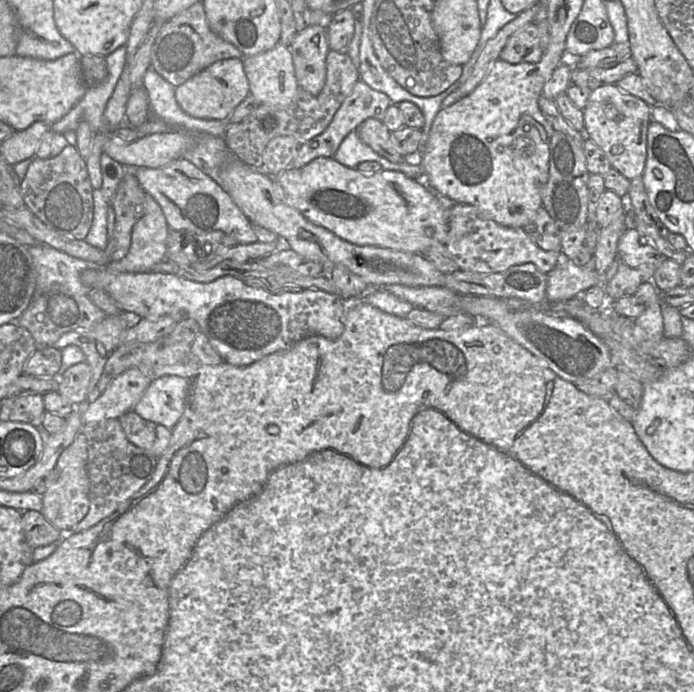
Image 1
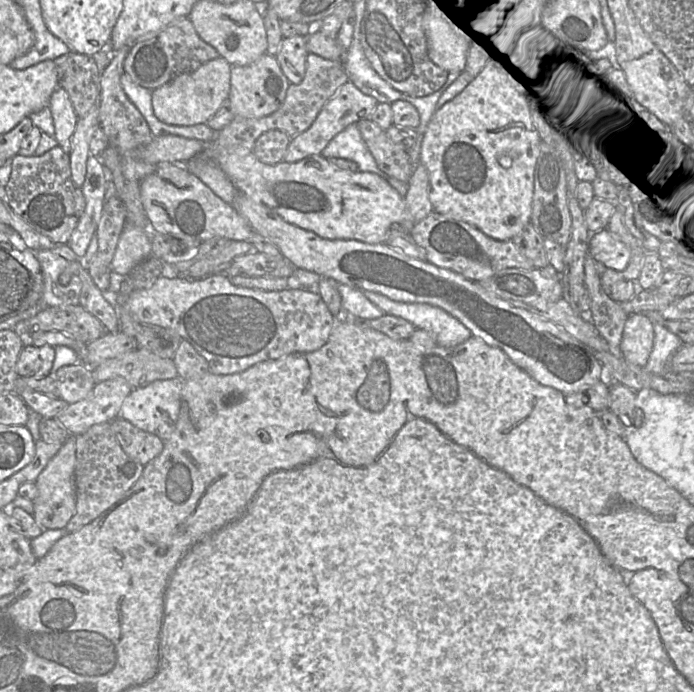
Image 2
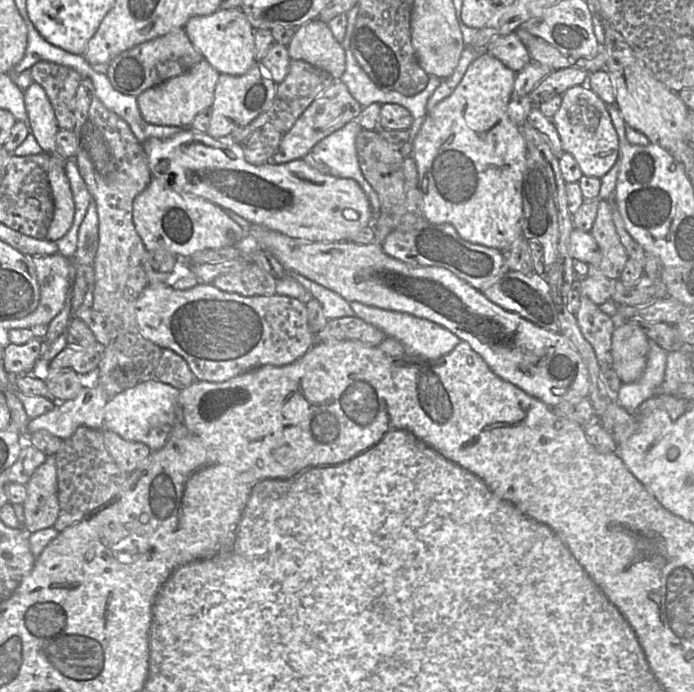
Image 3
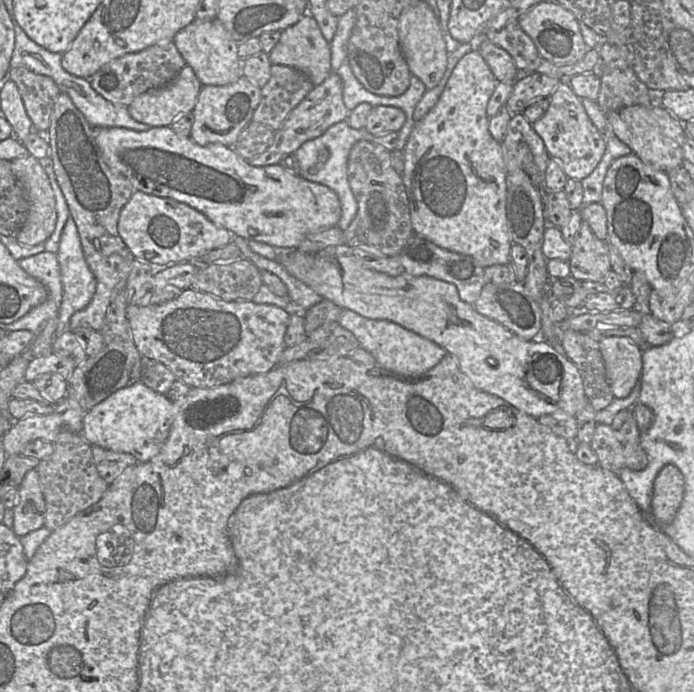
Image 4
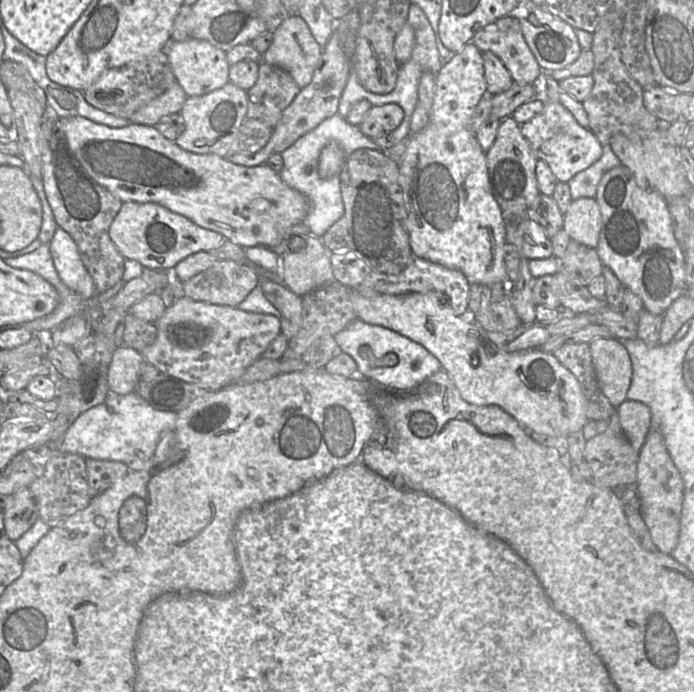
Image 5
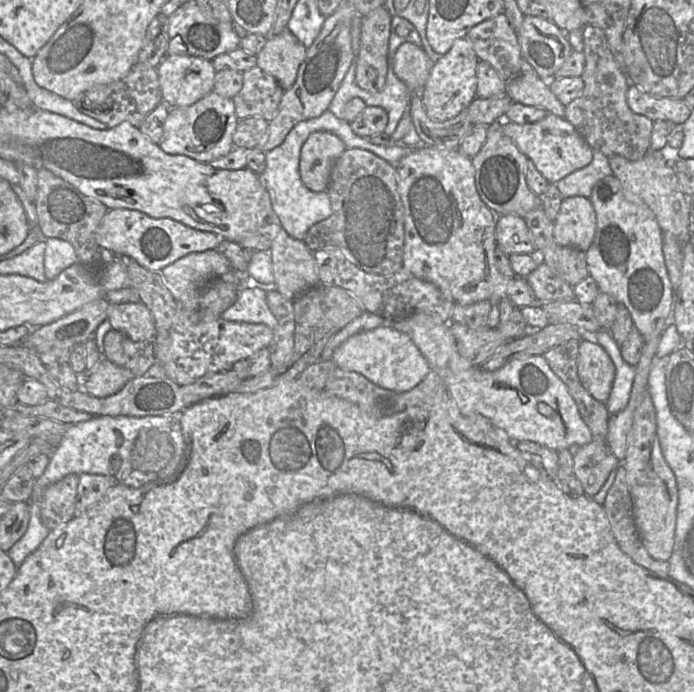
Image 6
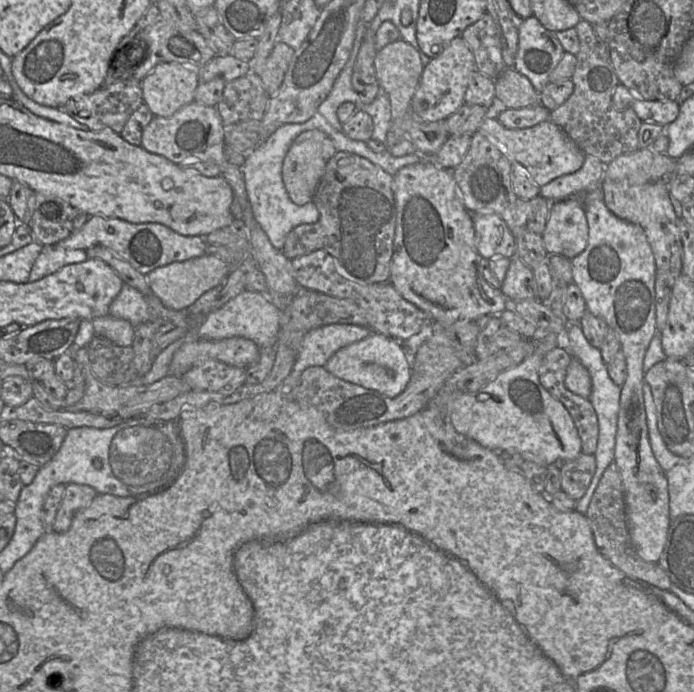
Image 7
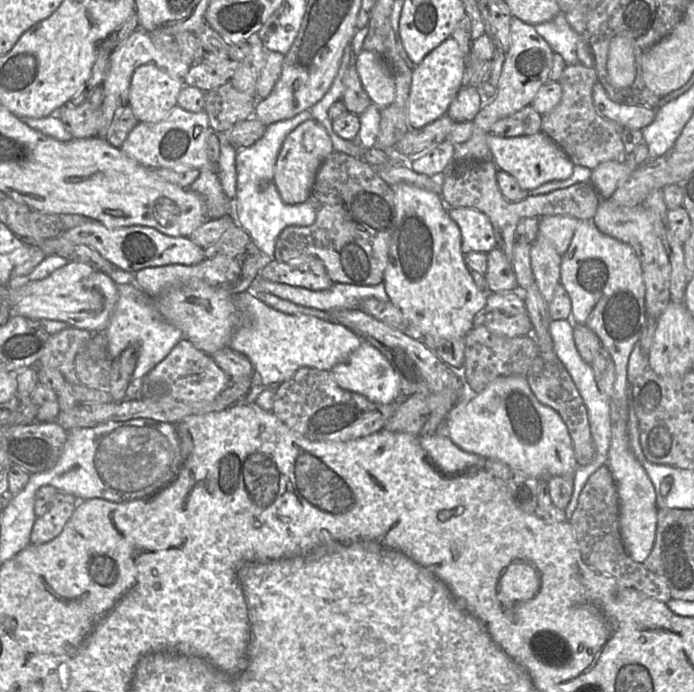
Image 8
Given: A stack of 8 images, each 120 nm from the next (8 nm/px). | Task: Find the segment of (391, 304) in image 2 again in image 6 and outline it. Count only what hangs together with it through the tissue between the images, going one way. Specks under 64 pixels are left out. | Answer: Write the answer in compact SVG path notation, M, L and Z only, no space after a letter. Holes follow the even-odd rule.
M391 324L351 336L334 351L332 361L341 370L359 373L373 384L395 392L410 391L432 370L410 336Z

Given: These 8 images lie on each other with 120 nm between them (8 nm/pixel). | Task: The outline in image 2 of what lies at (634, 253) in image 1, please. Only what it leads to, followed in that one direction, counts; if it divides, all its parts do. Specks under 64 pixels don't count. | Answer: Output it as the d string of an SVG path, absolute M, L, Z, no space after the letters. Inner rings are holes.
M607 229L591 234L588 254L607 268L624 270L630 260L631 250Z

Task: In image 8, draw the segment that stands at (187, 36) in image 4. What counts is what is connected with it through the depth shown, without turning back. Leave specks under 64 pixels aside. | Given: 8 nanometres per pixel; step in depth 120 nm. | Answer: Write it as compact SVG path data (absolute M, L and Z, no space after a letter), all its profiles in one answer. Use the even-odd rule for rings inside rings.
M142 65L136 68L132 75L127 105L139 123L160 122L177 106L178 94L184 86L182 79L172 78L154 65Z

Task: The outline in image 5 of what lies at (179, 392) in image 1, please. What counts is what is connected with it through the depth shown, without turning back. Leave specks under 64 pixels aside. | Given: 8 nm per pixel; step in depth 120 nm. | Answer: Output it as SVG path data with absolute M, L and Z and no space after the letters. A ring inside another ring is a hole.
M134 391L126 395L109 394L105 401L80 414L58 443L56 450L78 454L86 459L123 462L130 471L149 471L162 465L174 448L177 415L173 412L156 410Z

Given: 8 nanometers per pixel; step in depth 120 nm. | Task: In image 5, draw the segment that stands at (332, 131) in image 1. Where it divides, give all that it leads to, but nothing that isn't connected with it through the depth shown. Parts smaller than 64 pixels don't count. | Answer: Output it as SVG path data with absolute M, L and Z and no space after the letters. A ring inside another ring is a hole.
M337 29L332 33L322 49L321 60L315 69L311 82L300 90L291 104L283 111L267 144L255 153L234 151L226 159L234 164L253 167L266 163L274 154L281 154L292 146L301 136L310 132L325 119L337 114L339 101L349 77L349 62L345 56L341 33Z

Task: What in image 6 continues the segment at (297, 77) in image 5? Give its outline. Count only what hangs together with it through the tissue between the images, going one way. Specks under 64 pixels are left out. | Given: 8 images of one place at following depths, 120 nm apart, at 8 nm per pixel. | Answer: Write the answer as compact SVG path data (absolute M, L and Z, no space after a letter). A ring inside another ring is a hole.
M286 27L276 36L267 36L267 42L257 55L257 66L273 76L286 91L294 84L298 68L307 48Z

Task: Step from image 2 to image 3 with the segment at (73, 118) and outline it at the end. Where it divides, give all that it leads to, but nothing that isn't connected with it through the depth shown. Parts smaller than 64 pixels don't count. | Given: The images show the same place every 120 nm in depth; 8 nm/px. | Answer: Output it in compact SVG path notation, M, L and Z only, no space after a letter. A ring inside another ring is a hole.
M36 83L27 87L24 90L24 103L29 134L34 135L42 151L53 151L60 127L55 110L42 87Z

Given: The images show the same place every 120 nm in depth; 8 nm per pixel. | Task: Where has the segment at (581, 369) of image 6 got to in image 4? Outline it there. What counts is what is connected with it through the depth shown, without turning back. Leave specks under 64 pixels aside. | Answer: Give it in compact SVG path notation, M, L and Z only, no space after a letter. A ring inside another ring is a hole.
M623 336L603 337L599 347L614 398L627 397L641 376L642 347Z

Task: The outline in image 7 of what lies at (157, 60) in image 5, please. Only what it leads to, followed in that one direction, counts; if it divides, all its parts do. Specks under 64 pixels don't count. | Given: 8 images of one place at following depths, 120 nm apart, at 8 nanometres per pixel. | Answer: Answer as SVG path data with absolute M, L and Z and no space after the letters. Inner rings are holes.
M128 78L109 86L102 86L90 94L75 97L59 109L69 114L77 122L85 125L90 131L110 128L120 133L131 114L142 104L144 104L144 101L141 81Z

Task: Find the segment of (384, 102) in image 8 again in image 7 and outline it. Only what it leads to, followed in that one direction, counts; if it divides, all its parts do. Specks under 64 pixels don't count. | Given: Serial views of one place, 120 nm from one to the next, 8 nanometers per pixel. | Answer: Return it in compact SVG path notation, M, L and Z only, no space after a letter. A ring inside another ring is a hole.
M399 39L377 52L374 66L379 86L389 96L393 120L405 116L425 67L420 50Z

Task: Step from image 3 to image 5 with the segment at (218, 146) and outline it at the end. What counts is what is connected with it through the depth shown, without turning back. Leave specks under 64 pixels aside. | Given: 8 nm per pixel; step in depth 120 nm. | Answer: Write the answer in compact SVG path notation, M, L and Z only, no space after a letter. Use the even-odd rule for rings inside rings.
M68 116L58 119L57 128L64 134L70 152L88 175L121 202L159 204L202 228L222 234L243 248L277 245L291 227L302 223L306 215L306 198L287 186L279 173L267 165L245 167L216 154L186 151L175 141L165 138L154 126L130 123L111 128L84 117Z

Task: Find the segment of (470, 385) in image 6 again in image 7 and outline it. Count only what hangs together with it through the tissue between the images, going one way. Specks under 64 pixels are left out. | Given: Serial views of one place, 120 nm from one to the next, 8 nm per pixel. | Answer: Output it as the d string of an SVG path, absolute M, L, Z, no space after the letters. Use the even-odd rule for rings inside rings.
M553 276L551 293L544 301L553 313L552 320L548 329L541 330L538 328L537 334L533 336L536 346L531 355L518 365L500 373L480 390L473 393L462 393L453 398L449 421L458 433L492 451L516 452L525 460L540 465L549 466L557 460L571 461L581 454L581 439L571 415L565 406L541 385L538 374L542 359L557 346L558 335L562 335L570 323L563 314L566 287L567 285L563 281Z

